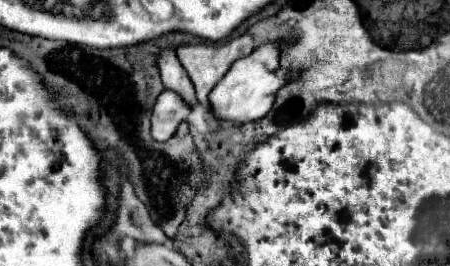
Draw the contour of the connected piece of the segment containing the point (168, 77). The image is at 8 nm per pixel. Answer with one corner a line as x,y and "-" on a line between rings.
165,52
165,56
161,56
161,60
159,60
159,68
161,68
161,82
163,82
163,86
167,90
179,94
181,100
189,108
195,108
199,102
195,98
193,84
189,80
187,72
181,68
175,52

